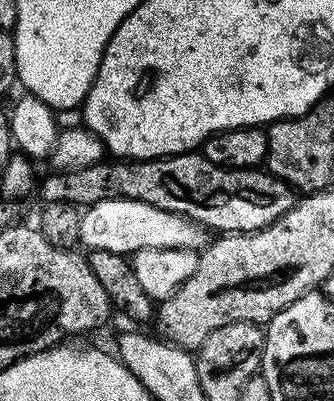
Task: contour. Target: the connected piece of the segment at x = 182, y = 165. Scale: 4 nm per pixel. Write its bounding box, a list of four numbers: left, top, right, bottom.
[39,151,296,234]

